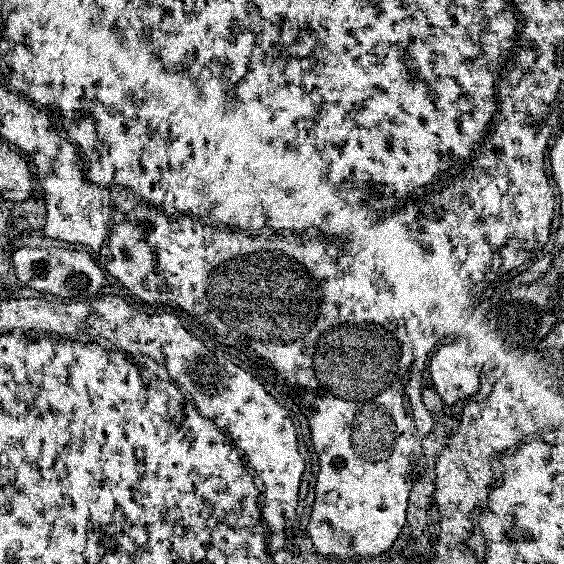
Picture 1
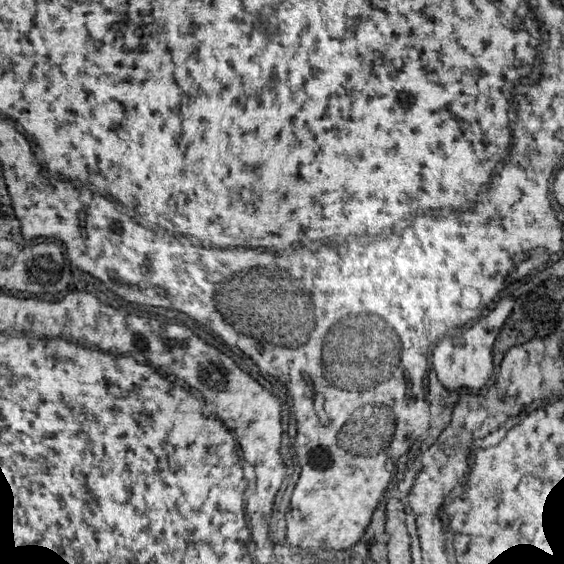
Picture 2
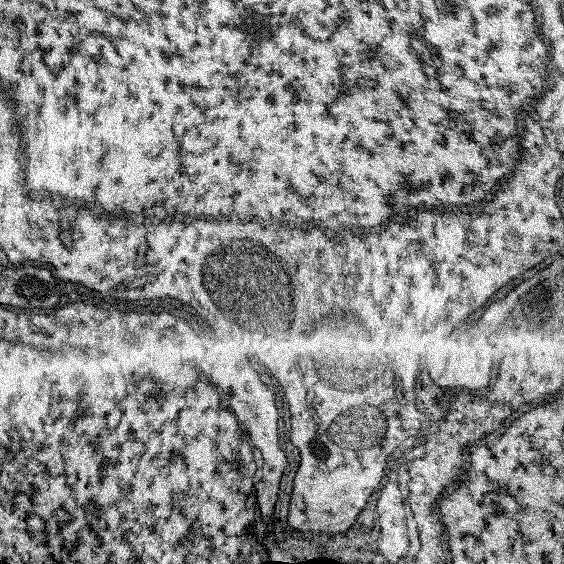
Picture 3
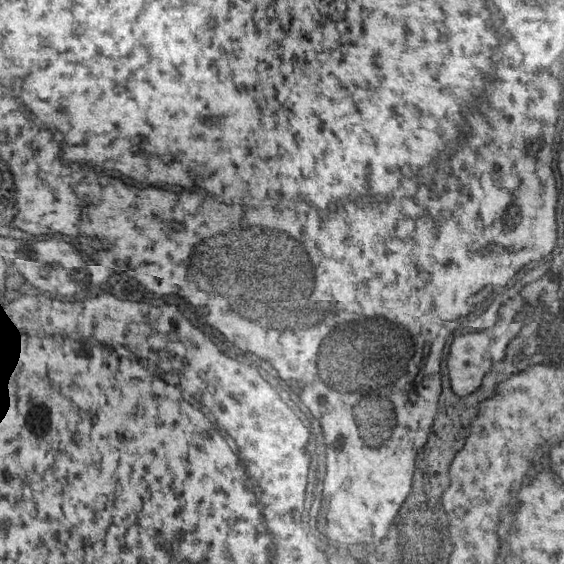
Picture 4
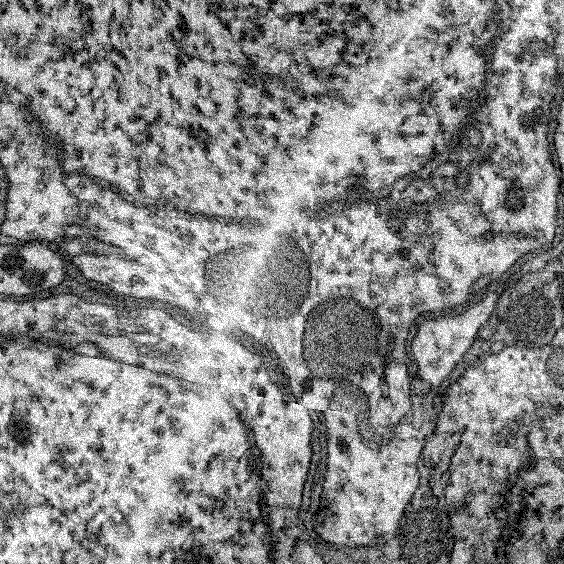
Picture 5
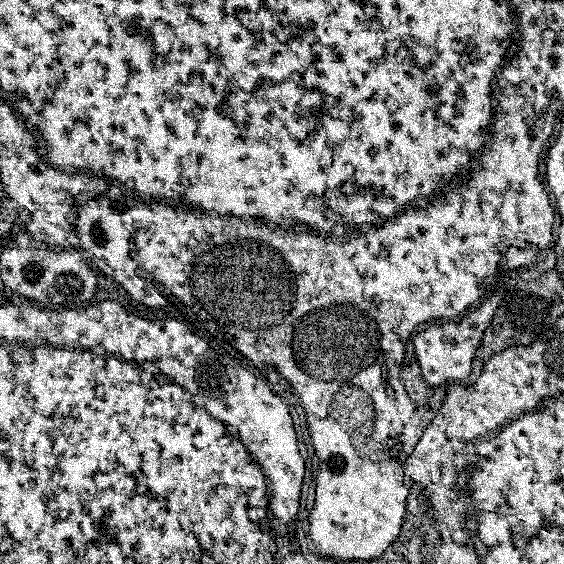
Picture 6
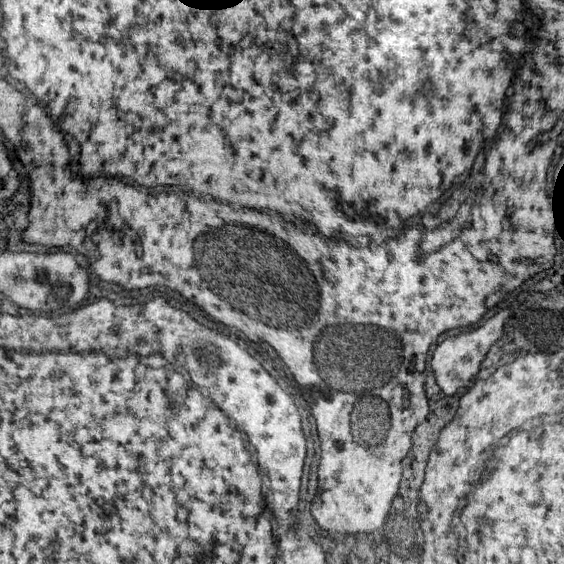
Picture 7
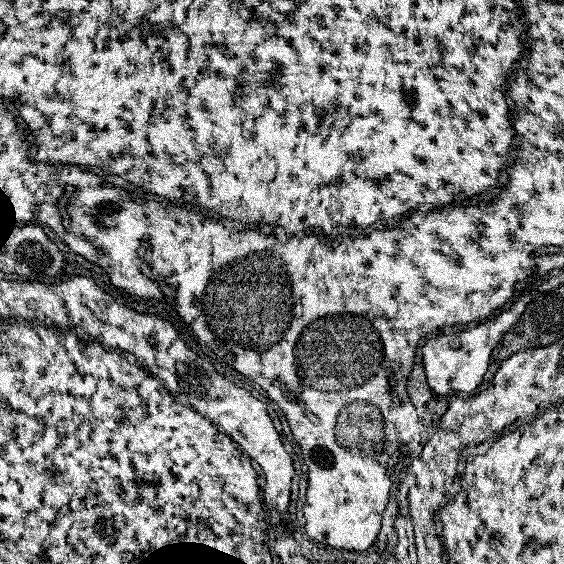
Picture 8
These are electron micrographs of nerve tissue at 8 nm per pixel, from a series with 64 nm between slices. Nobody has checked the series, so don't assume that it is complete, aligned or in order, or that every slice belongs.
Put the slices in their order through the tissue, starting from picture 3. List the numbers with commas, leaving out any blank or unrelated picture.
3, 2, 8, 6, 1, 7, 5, 4

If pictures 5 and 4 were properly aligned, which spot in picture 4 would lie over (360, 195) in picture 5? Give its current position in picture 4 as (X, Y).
(373, 202)

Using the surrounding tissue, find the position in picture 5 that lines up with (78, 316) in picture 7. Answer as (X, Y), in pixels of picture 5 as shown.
(46, 302)

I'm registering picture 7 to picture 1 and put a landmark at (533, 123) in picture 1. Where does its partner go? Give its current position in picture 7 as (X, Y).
(540, 137)

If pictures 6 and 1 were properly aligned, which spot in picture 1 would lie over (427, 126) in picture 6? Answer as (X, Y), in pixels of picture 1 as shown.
(430, 123)

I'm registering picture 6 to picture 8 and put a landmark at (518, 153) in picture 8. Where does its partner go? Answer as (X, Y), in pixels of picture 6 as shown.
(493, 149)

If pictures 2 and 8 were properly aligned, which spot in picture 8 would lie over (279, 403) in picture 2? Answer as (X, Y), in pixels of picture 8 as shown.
(260, 406)

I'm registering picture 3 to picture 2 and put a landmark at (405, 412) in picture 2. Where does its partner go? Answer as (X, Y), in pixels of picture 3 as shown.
(397, 411)

